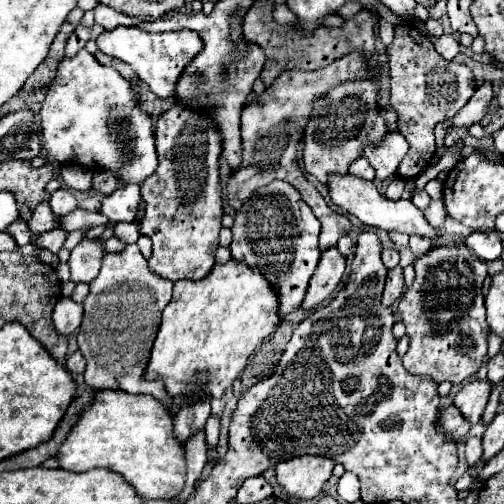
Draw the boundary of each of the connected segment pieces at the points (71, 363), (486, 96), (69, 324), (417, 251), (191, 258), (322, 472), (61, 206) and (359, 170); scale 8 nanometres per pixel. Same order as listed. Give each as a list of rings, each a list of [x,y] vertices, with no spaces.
[[[74,352],[68,360],[66,360],[66,368],[72,372],[72,374],[82,374],[84,368],[86,368],[86,360],[80,352]]]
[[[482,84],[476,90],[476,94],[468,100],[468,104],[458,112],[458,116],[452,118],[452,124],[458,128],[470,128],[472,124],[480,124],[488,112],[488,104],[492,96],[494,96],[492,84]]]
[[[60,298],[52,312],[52,322],[56,332],[70,336],[82,322],[82,304],[76,304],[72,298]]]
[[[410,236],[410,250],[412,250],[412,254],[414,254],[416,258],[424,256],[430,248],[432,248],[432,244],[430,244],[428,238],[422,238],[422,236]]]
[[[174,104],[156,122],[158,168],[142,184],[146,202],[140,232],[152,240],[148,266],[172,282],[200,280],[214,268],[218,232],[222,220],[222,188],[218,182],[220,134],[208,126],[192,108]]]
[[[300,456],[300,458],[280,462],[276,466],[276,480],[290,498],[312,500],[312,498],[318,498],[320,492],[324,490],[324,484],[332,476],[332,468],[334,468],[334,460],[330,460],[326,456]]]
[[[56,190],[50,196],[50,206],[52,206],[52,212],[58,218],[62,218],[62,216],[66,216],[66,214],[76,210],[76,200],[74,200],[74,196],[68,190]]]
[[[364,156],[358,158],[358,160],[350,166],[348,172],[354,174],[354,176],[360,176],[360,178],[364,178],[364,180],[374,180],[374,170],[372,170],[372,166],[368,164],[368,160],[366,160]]]

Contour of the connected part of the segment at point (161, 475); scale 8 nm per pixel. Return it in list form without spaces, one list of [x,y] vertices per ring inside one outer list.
[[[96,390],[94,400],[82,410],[78,422],[72,426],[66,440],[60,444],[58,454],[60,468],[72,472],[86,472],[92,468],[106,468],[120,474],[130,486],[134,486],[140,498],[172,498],[184,486],[184,448],[172,434],[172,416],[164,406],[144,394],[128,394],[116,390]]]

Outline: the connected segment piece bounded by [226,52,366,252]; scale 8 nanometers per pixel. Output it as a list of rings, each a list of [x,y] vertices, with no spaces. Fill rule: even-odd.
[[[352,52],[352,54],[332,62],[330,66],[326,66],[322,70],[314,70],[314,72],[286,70],[266,88],[266,92],[262,96],[252,98],[242,110],[242,164],[238,170],[234,170],[230,174],[228,184],[226,184],[228,206],[232,210],[240,210],[242,204],[258,188],[266,186],[272,180],[284,180],[284,182],[290,182],[300,192],[304,202],[312,208],[312,212],[320,220],[320,224],[322,224],[320,252],[332,248],[340,236],[350,234],[352,222],[348,220],[348,216],[336,214],[324,202],[324,198],[314,188],[314,184],[310,184],[304,178],[304,174],[300,172],[300,168],[296,164],[296,146],[298,146],[298,140],[302,134],[300,130],[308,122],[314,98],[326,94],[332,86],[336,86],[340,82],[356,80],[356,78],[364,78],[364,76],[366,76],[366,66],[362,62],[362,56],[358,52]]]

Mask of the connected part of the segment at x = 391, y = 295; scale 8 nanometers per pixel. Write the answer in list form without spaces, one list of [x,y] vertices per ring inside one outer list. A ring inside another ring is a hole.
[[[396,266],[388,272],[388,280],[386,280],[386,288],[382,294],[382,304],[384,306],[392,306],[404,292],[404,276],[402,276],[402,268]]]

